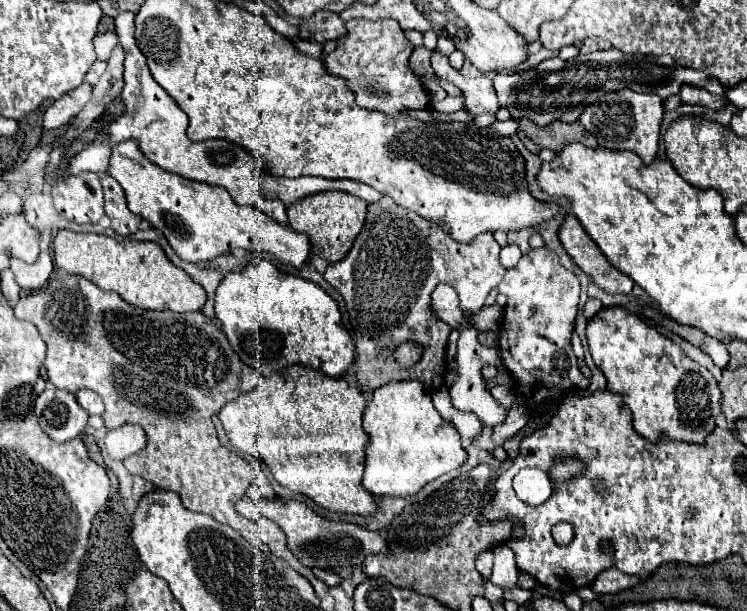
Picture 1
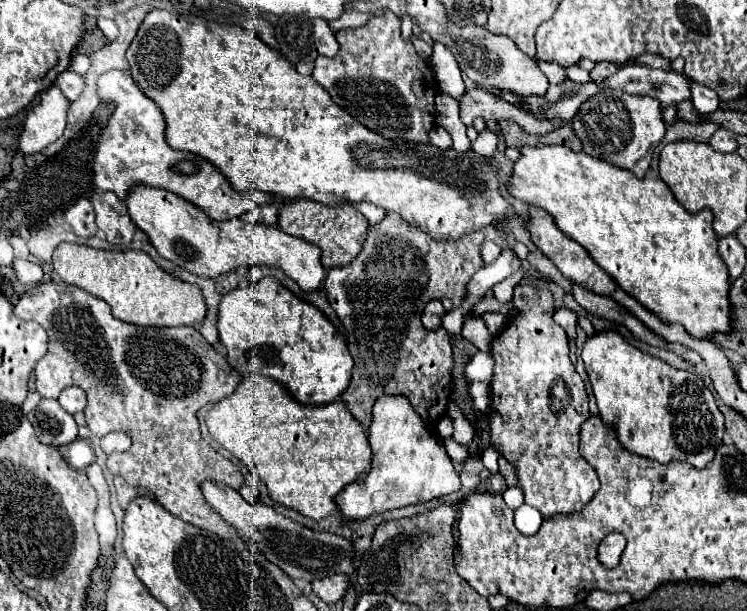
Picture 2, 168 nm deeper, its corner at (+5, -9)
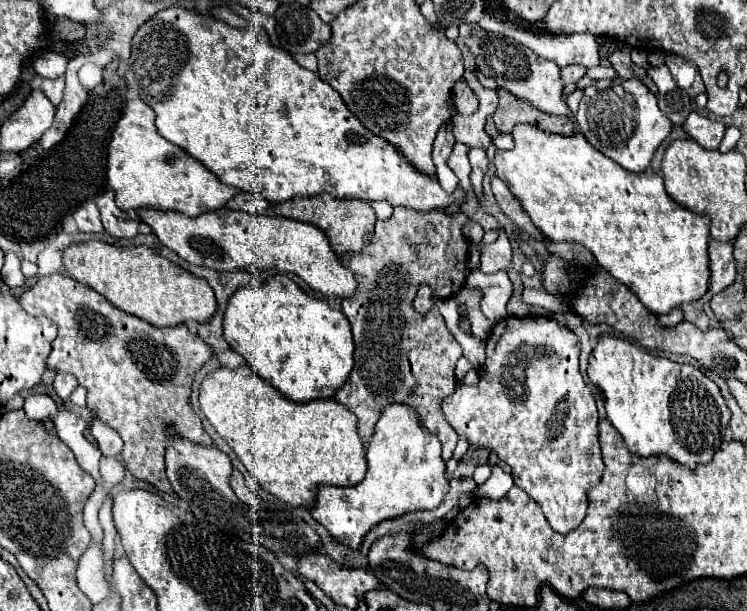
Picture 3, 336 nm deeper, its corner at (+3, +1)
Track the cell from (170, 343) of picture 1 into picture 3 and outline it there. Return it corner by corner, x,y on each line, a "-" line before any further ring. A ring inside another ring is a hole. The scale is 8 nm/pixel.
63,274
41,276
33,288
21,294
19,304
29,314
47,316
57,324
59,334
53,340
53,350
47,358
47,370
69,372
79,380
81,386
87,388
89,412
93,412
97,420
115,428
125,442
121,450
121,458
127,470
131,470
131,474
137,480
149,482
161,492
175,496
173,486
165,474
165,448
169,440
169,428
179,438
185,438
189,442
195,442
201,446
215,446
211,436
207,436
207,432
203,430
201,418
193,412
189,404
193,378
203,368
203,364
207,364
213,358
213,348
205,344
205,340
201,340
197,334
189,332
185,324
166,328
152,326
140,318
117,310
99,292

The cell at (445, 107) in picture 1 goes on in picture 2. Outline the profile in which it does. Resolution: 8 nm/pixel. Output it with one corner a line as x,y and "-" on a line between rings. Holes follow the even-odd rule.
433,42
433,56
431,56
431,70
439,82
439,88
449,94
451,98
459,100
463,96
465,84
461,80
461,70
459,64
453,56
453,52
441,44
441,42

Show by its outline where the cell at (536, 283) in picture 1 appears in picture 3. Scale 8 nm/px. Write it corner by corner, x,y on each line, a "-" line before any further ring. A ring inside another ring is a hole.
507,316
505,320
501,320
501,324
495,324
493,326
493,332
487,340
487,360
485,360
485,366
481,368
481,380
479,384
473,388
473,386
465,386
465,384
459,384
457,390
443,402
443,414
447,418
447,422
457,430
457,434
465,434
469,438
469,444
473,448
489,448
489,450
495,450
497,456
511,466
511,476
515,480
515,486
519,486
521,490
525,490
543,510
547,522
551,524
551,528
559,534
567,534
571,530
575,530
581,520
585,518
587,514
587,506
589,506
589,498
587,498
587,492
589,488
597,486
601,482
601,476
603,476
603,470
605,470
605,464
603,464
603,458
601,458
601,450
599,450
599,444
597,444
597,422
599,422
599,416
597,416
597,408
595,408
595,400
591,396
591,390
585,386
583,382
583,376
579,372
579,340
573,332
565,330
555,318
543,318
543,316
525,316
525,318
517,318
517,316

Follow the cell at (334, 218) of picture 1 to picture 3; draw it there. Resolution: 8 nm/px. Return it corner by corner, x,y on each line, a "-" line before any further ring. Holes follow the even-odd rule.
317,194
311,198
309,196
297,196
297,198
291,198
287,202
273,204
273,212
277,216
299,220
299,222
309,222
309,224
321,228
327,234
331,248
337,256
345,254
345,252
359,252
367,244
367,240
371,238
373,226
375,226
375,212
371,208
371,202
333,198
329,194

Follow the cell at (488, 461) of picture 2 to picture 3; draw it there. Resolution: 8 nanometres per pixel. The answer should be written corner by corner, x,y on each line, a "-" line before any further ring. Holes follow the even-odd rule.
493,464
491,478
485,484
477,486
475,496
483,496
483,498
503,498
511,486
513,486
513,476
505,474
501,466
495,466

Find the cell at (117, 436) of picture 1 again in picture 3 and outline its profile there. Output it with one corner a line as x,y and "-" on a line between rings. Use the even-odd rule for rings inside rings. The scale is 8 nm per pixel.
93,420
91,434
95,436
95,440
97,440
99,450
103,452
103,456
119,456
119,452
123,448
123,440
117,434
117,430
113,430
113,428
109,428
109,426

